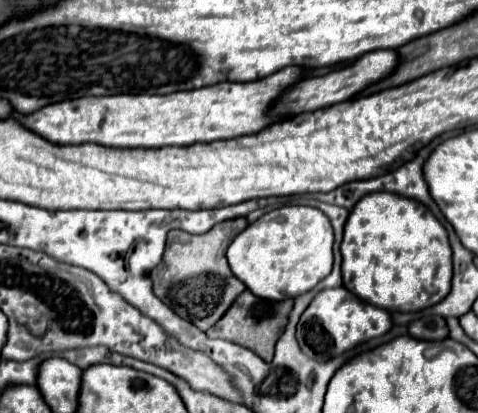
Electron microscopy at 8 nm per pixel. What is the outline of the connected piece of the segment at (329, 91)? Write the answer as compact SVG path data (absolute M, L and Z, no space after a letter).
M381 49L381 51L371 51L365 53L363 57L359 57L355 63L339 69L339 71L331 71L323 77L311 77L311 79L303 79L301 83L297 83L295 87L291 87L289 91L283 93L281 101L277 101L273 113L305 113L305 111L315 111L321 107L329 107L333 103L341 103L341 101L349 101L353 99L357 93L361 93L361 89L365 89L365 85L373 85L373 81L379 81L381 77L389 77L389 69L393 69L393 65L397 65L397 51L393 49Z

